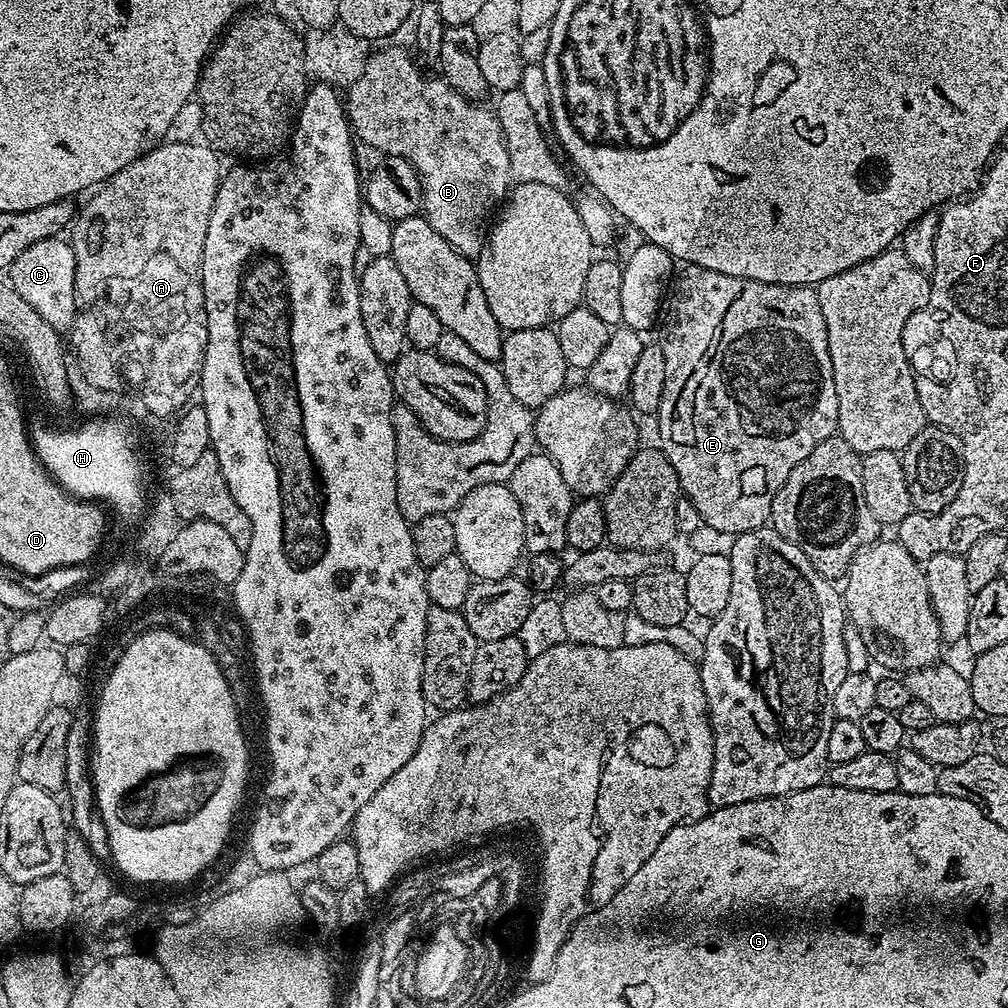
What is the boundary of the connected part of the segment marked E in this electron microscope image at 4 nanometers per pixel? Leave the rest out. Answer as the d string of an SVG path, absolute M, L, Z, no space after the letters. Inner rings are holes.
M688 264L685 272L675 277L674 283L670 288L670 295L666 300L666 315L664 320L664 340L659 341L660 349L666 354L666 386L662 390L662 402L658 419L660 419L660 441L658 447L664 453L664 457L670 462L670 466L674 466L676 477L680 483L680 491L690 502L694 502L694 506L698 510L701 521L705 525L708 524L716 532L732 532L731 534L739 534L741 532L755 532L757 528L763 528L769 523L772 515L772 503L778 494L778 490L786 482L786 478L790 478L790 474L794 470L794 466L798 466L798 462L802 462L810 454L810 450L814 450L814 446L818 446L818 442L826 442L832 436L837 435L840 423L838 422L838 394L834 386L834 370L832 369L832 359L830 358L830 346L828 345L828 331L826 330L826 322L822 318L822 306L818 306L818 298L815 291L808 286L797 286L794 284L763 284L760 280L747 280L744 276L731 276L725 272L718 270L710 270L703 268L697 264Z

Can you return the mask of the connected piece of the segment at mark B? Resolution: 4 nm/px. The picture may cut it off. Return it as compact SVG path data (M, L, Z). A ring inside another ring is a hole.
M388 48L385 52L380 52L377 56L369 55L366 63L363 65L362 71L351 81L352 89L348 92L348 102L346 98L346 114L350 119L350 128L353 133L364 144L369 144L372 148L377 148L380 154L387 154L390 156L401 156L406 158L412 164L416 165L424 186L424 202L422 205L423 215L426 217L428 224L434 231L442 238L446 238L446 242L450 242L450 246L454 246L454 250L458 250L462 255L469 258L479 257L480 251L486 246L486 232L480 227L484 224L484 219L493 212L494 209L507 197L510 191L510 185L513 183L514 177L511 170L510 154L508 153L507 142L505 140L504 132L500 128L500 120L495 111L487 110L479 103L468 100L462 94L458 94L453 88L449 86L443 78L435 78L431 80L428 76L423 76L421 65L415 60L412 61L406 53L400 48Z

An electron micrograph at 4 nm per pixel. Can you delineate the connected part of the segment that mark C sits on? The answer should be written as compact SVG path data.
M67 239L43 240L34 242L30 250L22 250L22 254L18 254L10 269L10 283L14 291L22 294L22 298L26 298L26 302L30 302L30 306L50 322L50 326L68 330L76 323L78 315L77 271L76 255Z

